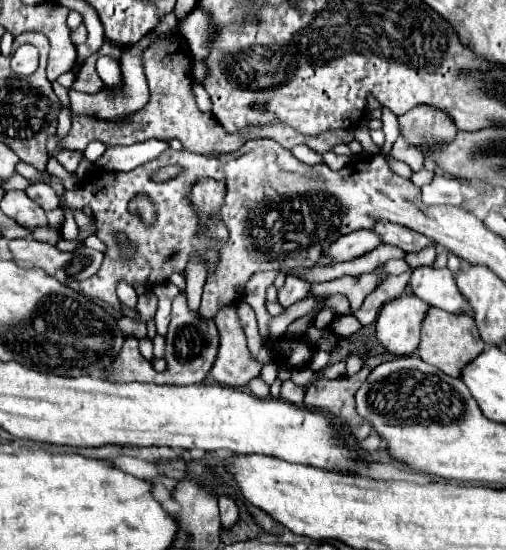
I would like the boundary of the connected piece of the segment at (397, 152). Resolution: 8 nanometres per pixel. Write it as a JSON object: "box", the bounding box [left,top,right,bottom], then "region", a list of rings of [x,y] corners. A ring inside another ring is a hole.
{"box":[391,137,423,171],"region":[[[399,137],[391,149],[391,155],[411,167],[411,171],[419,171],[423,167],[423,157],[417,157],[417,151],[407,147],[407,143]]]}

